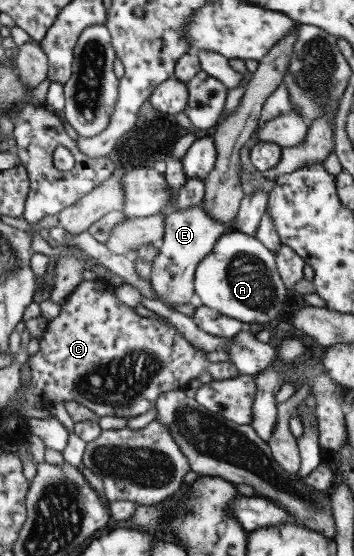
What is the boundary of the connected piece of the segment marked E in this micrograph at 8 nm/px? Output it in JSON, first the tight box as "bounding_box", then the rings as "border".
{"bounding_box":[149,207,224,305],"border":[[[187,207],[187,209],[175,210],[169,213],[164,219],[164,234],[159,240],[158,254],[151,263],[149,285],[151,291],[158,299],[167,305],[185,305],[188,303],[189,297],[193,295],[193,274],[198,261],[201,261],[207,253],[211,251],[213,244],[217,238],[224,232],[222,223],[211,221],[209,215],[205,215],[205,211],[199,207]]]}

